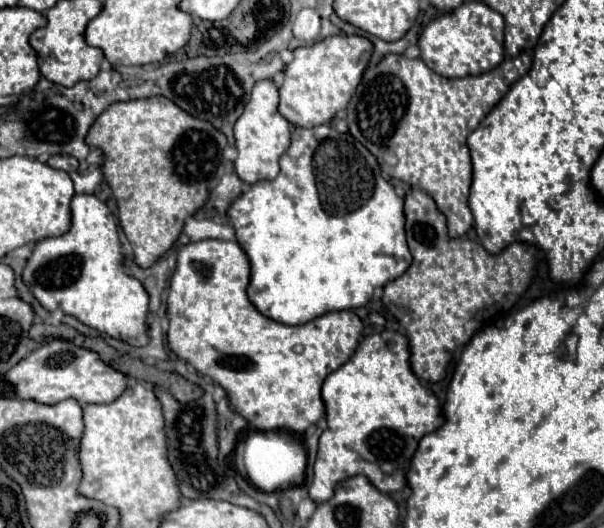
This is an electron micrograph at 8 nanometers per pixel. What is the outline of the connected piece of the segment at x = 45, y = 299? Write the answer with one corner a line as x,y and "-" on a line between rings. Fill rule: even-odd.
75,195
71,199
69,231
35,243
23,269
23,283
47,311
61,309
83,325
133,347
149,343
145,325
149,295
135,277
123,271
115,217
95,195

